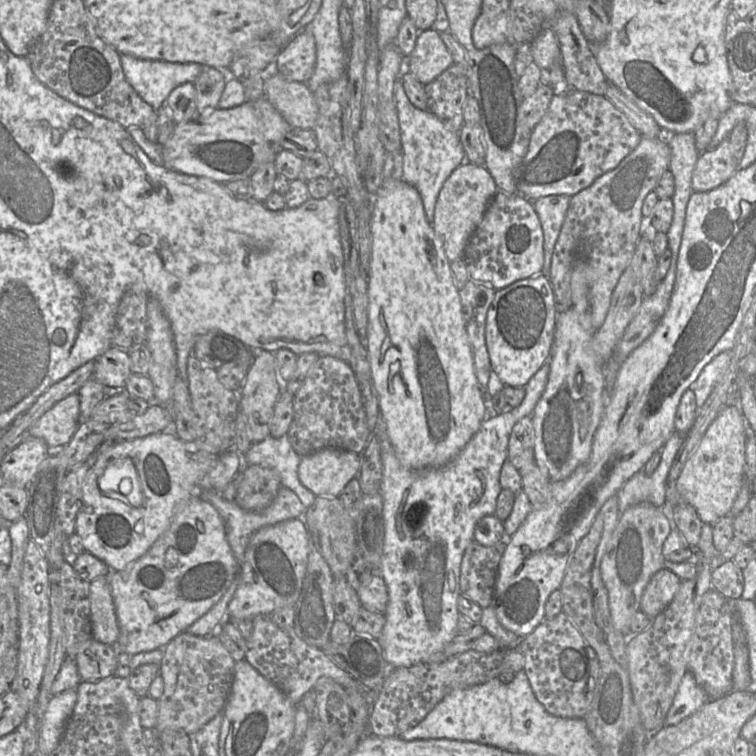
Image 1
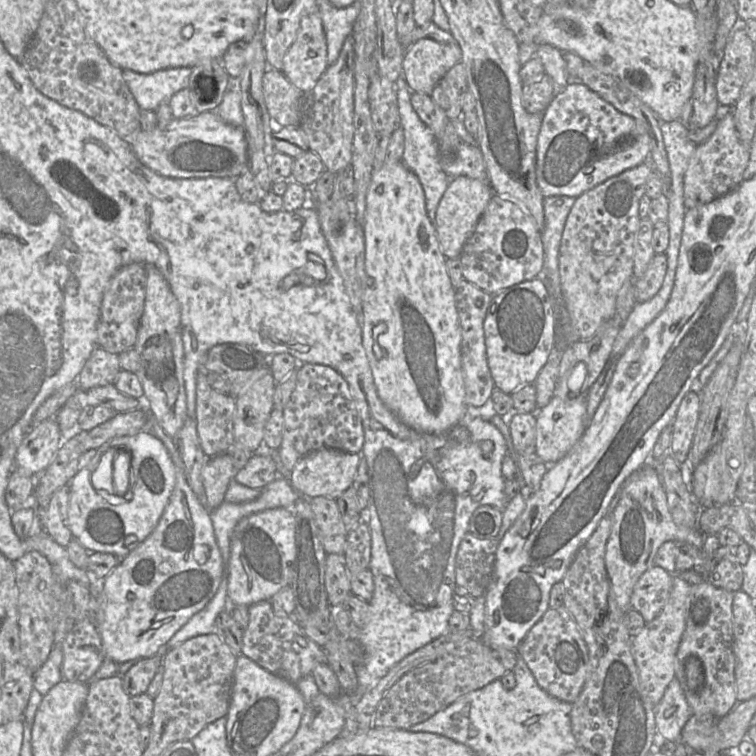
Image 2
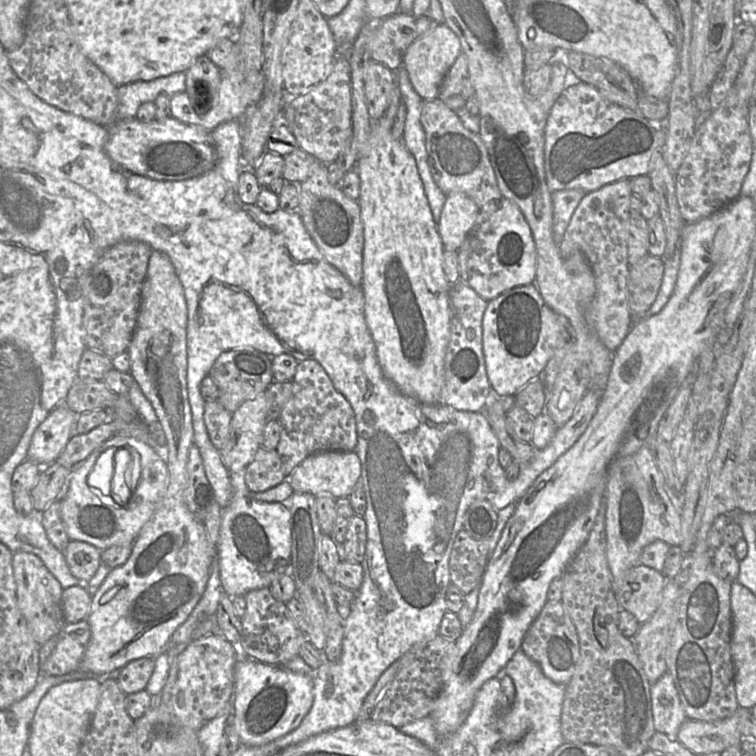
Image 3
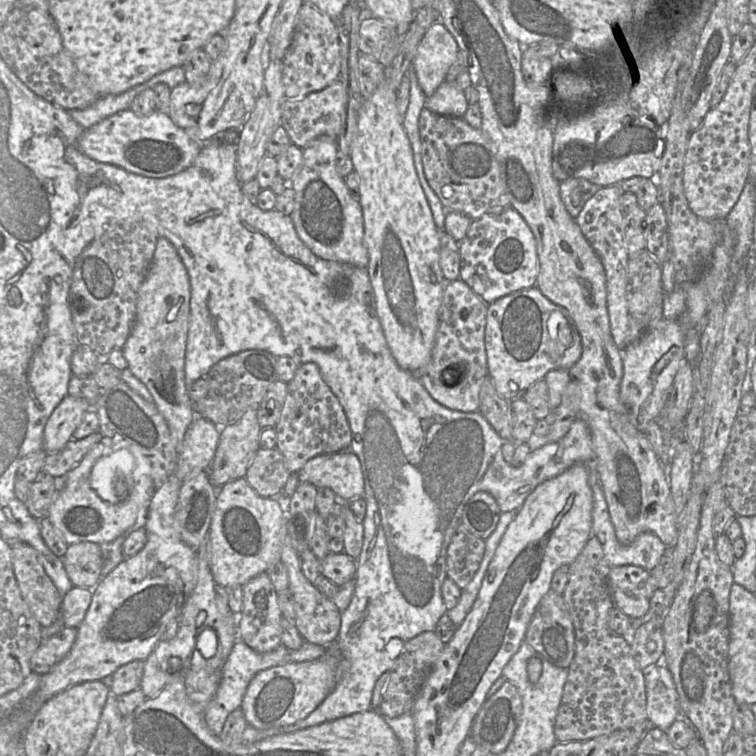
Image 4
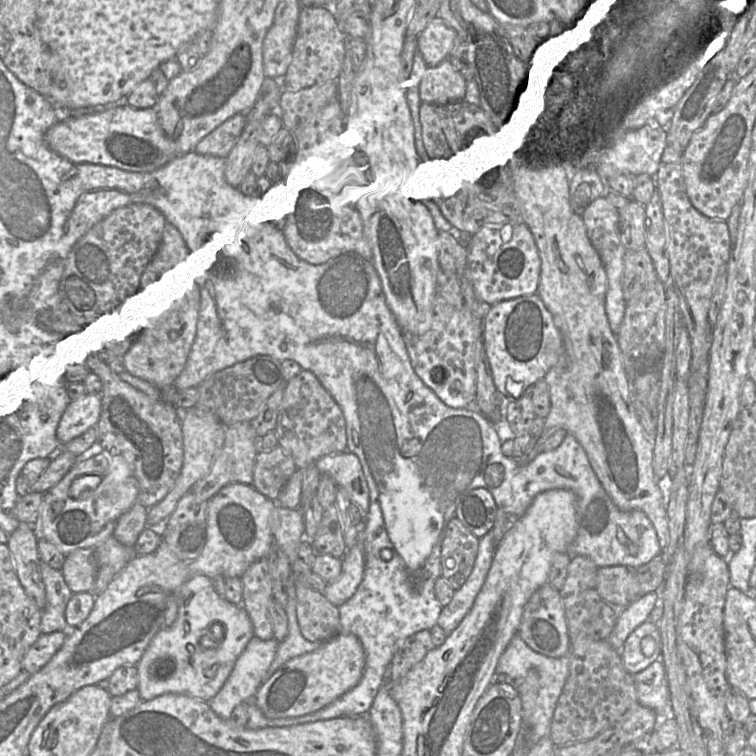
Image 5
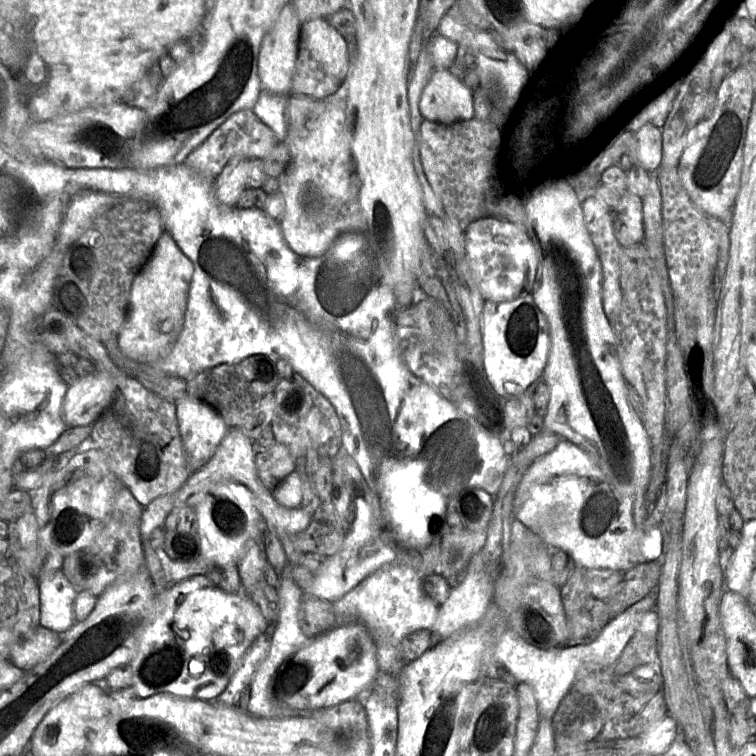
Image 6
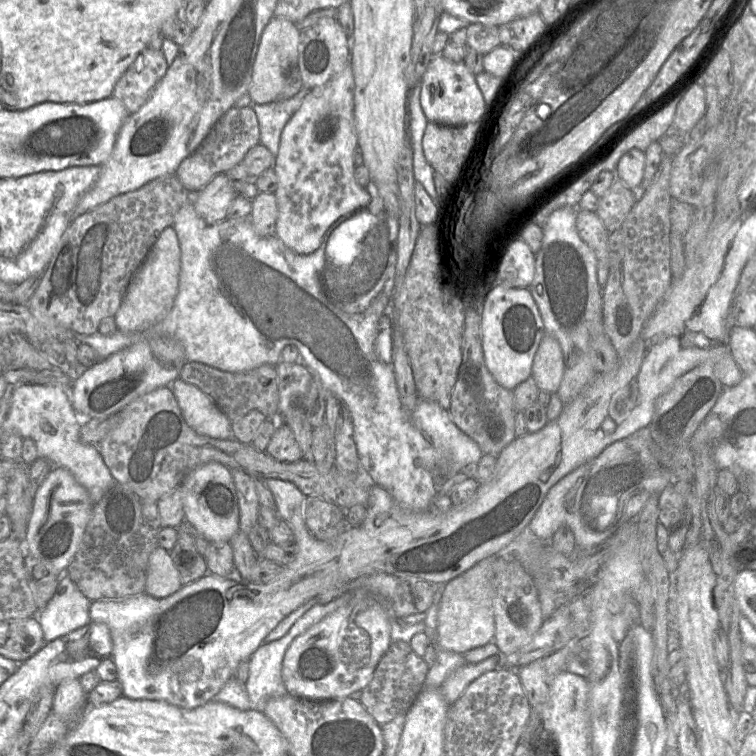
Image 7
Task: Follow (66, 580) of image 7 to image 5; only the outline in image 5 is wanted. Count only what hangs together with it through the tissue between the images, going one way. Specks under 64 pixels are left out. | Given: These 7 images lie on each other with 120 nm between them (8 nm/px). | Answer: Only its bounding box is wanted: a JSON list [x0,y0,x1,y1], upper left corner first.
[41,562,73,633]

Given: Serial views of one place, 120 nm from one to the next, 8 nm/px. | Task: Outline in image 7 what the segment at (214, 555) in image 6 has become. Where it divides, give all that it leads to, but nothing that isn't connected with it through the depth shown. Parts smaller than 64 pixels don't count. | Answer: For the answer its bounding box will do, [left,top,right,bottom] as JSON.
[145,462,240,598]

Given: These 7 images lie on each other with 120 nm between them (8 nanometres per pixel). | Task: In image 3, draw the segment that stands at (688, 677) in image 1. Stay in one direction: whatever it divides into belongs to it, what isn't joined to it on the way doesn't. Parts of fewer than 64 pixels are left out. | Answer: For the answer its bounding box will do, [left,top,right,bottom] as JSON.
[650,673,687,740]

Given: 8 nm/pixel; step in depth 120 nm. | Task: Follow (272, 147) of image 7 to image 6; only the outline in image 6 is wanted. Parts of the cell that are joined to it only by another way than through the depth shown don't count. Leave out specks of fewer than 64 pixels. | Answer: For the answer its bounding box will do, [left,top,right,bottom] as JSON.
[252,88,288,142]

